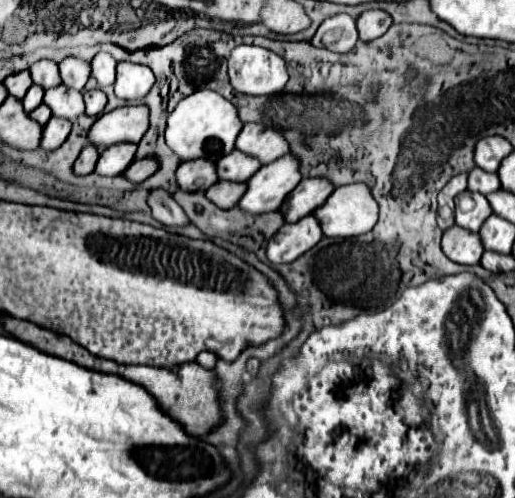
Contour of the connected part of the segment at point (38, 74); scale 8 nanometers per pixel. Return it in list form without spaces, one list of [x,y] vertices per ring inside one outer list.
[[[42,59],[38,63],[34,63],[30,67],[30,75],[32,75],[32,81],[36,85],[40,85],[42,89],[52,89],[52,87],[58,87],[60,85],[60,75],[58,75],[58,65],[54,61],[48,61],[48,59]]]

